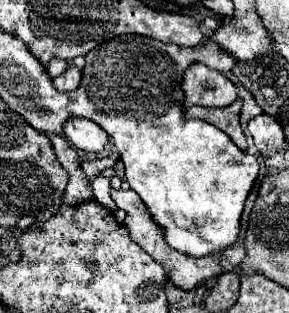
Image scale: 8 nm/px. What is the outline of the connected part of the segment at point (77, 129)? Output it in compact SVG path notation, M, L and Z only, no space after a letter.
M69 119L65 123L65 139L85 153L101 153L109 143L109 135L89 119Z

